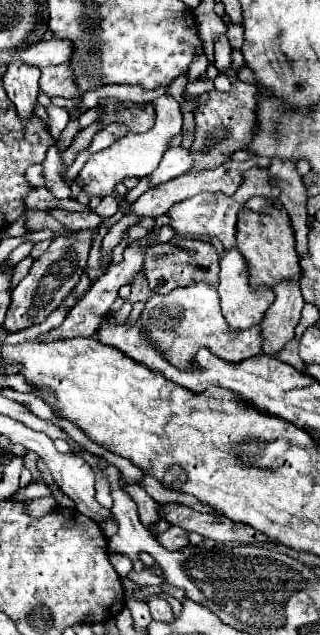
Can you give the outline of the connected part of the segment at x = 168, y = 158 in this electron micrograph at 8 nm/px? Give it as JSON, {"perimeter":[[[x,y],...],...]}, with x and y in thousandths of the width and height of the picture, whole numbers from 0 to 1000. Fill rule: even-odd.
{"perimeter":[[[531,231],[531,235],[519,235],[494,266],[463,276],[469,294],[488,294],[513,285],[563,279],[569,272],[594,269],[594,263],[606,263],[606,244],[575,231]]]}

